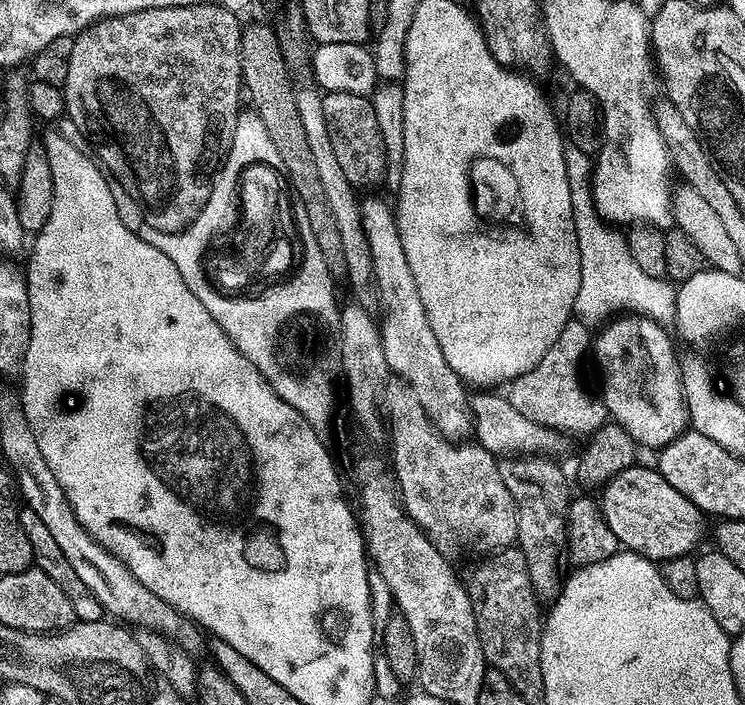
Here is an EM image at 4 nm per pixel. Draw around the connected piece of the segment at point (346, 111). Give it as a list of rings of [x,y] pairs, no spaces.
[[[334,91],[325,93],[322,102],[334,154],[352,188],[363,192],[384,182],[387,179],[388,159],[371,99],[346,91]]]

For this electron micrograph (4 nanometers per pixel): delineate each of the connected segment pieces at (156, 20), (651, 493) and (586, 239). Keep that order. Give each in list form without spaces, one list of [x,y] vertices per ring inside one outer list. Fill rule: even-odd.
[[[193,2],[190,5],[151,8],[134,14],[105,16],[103,19],[93,21],[88,28],[83,28],[74,38],[74,50],[70,50],[70,70],[66,70],[66,82],[62,85],[67,119],[72,119],[73,126],[82,135],[88,136],[89,142],[96,147],[95,159],[103,165],[107,175],[118,178],[118,182],[122,182],[122,186],[126,186],[132,191],[136,201],[142,206],[144,223],[149,229],[151,227],[160,228],[156,230],[184,227],[187,229],[210,198],[212,181],[227,157],[236,124],[242,115],[242,109],[240,109],[240,96],[242,100],[242,77],[240,75],[242,20],[240,19],[241,17],[237,13],[222,6],[219,2],[212,2],[212,4]]]
[[[633,466],[622,470],[602,489],[602,495],[604,495],[602,507],[610,530],[627,551],[636,552],[653,562],[663,562],[675,556],[695,553],[696,543],[704,536],[705,513],[701,512],[698,506],[694,506],[690,498],[678,494],[678,490],[674,490],[674,486],[670,486],[670,482],[666,482],[666,478],[662,478],[662,474],[655,467],[640,467]]]
[[[573,144],[565,147],[564,157],[574,210],[574,230],[578,234],[578,254],[582,260],[582,284],[578,286],[575,319],[589,326],[603,325],[617,314],[645,316],[661,326],[667,325],[667,320],[675,321],[676,288],[667,279],[642,271],[638,262],[630,258],[625,233],[605,220],[596,209],[592,197],[593,157]]]

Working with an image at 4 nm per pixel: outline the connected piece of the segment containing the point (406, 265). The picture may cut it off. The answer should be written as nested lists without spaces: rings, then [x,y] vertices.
[[[367,200],[362,204],[364,229],[370,242],[371,257],[374,258],[376,285],[380,290],[380,336],[386,361],[393,377],[399,378],[418,394],[418,402],[422,402],[422,410],[431,418],[432,424],[447,440],[464,442],[473,435],[474,415],[469,389],[454,370],[450,370],[450,362],[442,355],[442,346],[438,346],[438,338],[434,338],[434,330],[430,330],[430,318],[426,318],[426,306],[422,306],[422,298],[418,298],[418,286],[414,283],[414,274],[410,274],[410,262],[406,262],[406,250],[402,250],[402,238],[398,234],[396,213],[384,200]]]

